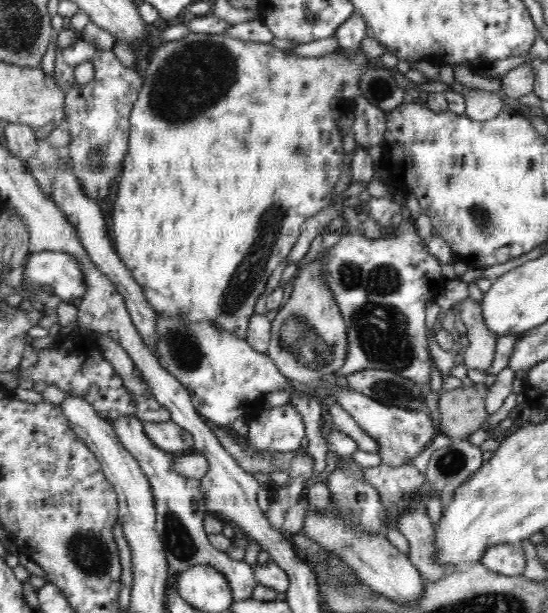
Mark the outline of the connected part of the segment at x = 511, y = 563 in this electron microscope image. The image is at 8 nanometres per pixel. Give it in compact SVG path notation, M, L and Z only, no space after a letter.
M495 544L481 556L480 563L492 572L505 576L522 576L527 560L521 544Z

